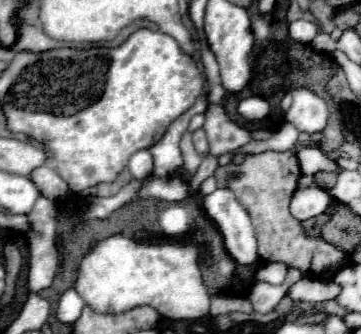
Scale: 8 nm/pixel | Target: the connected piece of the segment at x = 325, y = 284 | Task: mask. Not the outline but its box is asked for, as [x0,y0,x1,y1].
[289,276,339,302]

